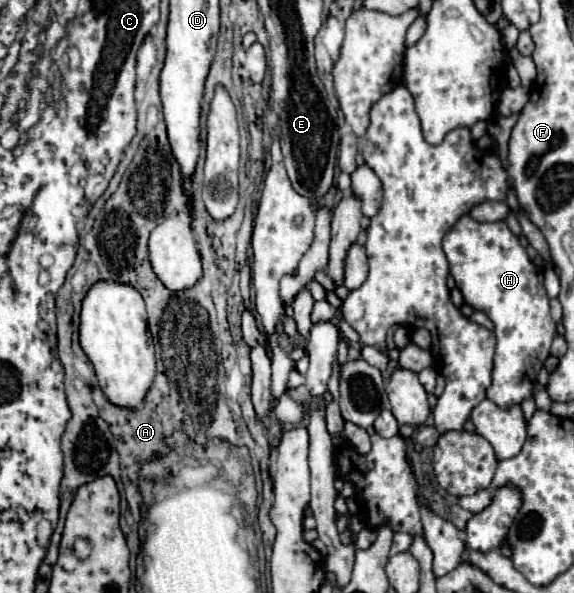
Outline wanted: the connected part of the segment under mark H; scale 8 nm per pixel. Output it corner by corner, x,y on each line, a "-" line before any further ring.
464,215
444,235
442,249
450,263
450,275
464,295
464,301
476,311
484,311
496,325
492,385
486,397
500,407
522,403
534,393
536,375
550,355
550,345
556,335
556,323
550,317
544,289
544,271
530,261
526,249
504,221
478,225

